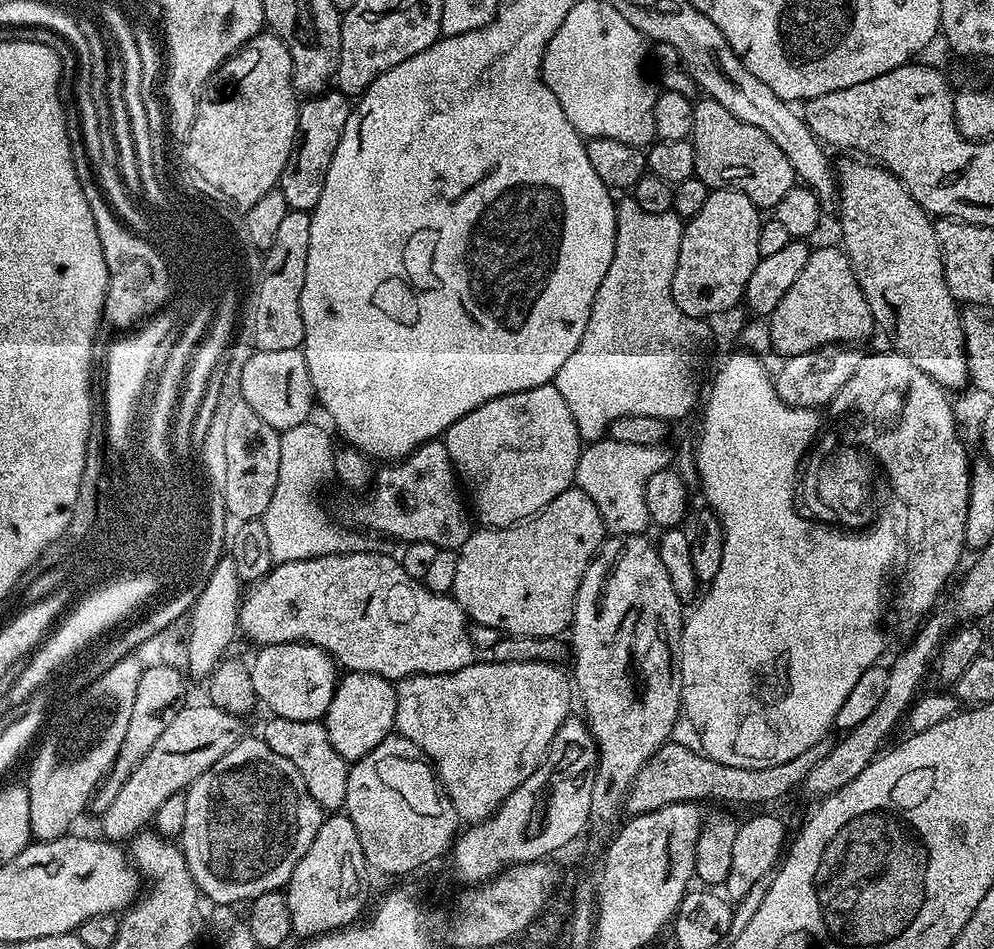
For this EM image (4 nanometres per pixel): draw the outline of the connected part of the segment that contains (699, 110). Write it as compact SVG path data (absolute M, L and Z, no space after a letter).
M707 98L695 101L692 110L691 142L696 163L695 179L707 184L709 189L733 188L746 194L761 210L772 210L789 190L797 187L798 177L790 158L778 150L770 134L762 134L758 126L743 124L726 106Z

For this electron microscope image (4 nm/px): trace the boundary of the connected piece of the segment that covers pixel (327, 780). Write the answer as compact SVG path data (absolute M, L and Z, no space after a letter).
M272 716L264 724L262 739L266 742L266 746L270 746L270 750L274 750L274 754L282 754L282 758L286 758L286 762L292 763L294 770L302 774L302 782L306 782L306 790L310 790L310 798L314 798L314 802L318 802L318 806L323 808L325 813L336 814L343 809L350 764L342 758L342 754L338 754L338 750L334 750L334 746L330 746L330 734L326 734L324 723L318 720L295 720Z

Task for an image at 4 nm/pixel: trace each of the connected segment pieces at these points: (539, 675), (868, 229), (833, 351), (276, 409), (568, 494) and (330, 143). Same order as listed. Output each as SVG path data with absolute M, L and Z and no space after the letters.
M514 661L509 664L477 662L457 672L447 672L444 676L407 676L405 680L396 684L395 731L410 742L414 742L414 746L418 746L418 750L422 750L424 755L428 757L443 795L448 797L448 800L454 806L457 817L465 825L481 824L484 820L489 820L502 806L505 798L515 788L522 786L522 782L526 782L526 778L530 778L530 774L534 774L536 767L544 761L549 748L552 747L552 741L558 734L558 730L563 726L564 721L569 719L571 712L568 711L571 710L572 704L574 708L573 685L570 683L565 669L563 672L560 668L562 667L555 663L544 663L542 661Z
M848 160L844 165L838 168L838 205L840 204L840 232L844 235L843 251L848 253L848 261L852 263L854 274L860 283L860 289L864 291L864 297L868 300L868 305L872 311L872 319L886 335L892 339L891 347L895 351L901 352L906 358L910 358L910 362L914 362L914 366L918 366L918 370L922 370L926 374L930 374L930 378L934 378L934 382L938 382L940 387L945 390L953 390L952 388L960 388L963 384L969 383L968 372L968 355L964 349L964 321L962 319L961 305L950 294L950 286L946 286L946 278L944 277L944 263L942 262L942 250L938 242L938 234L933 217L920 205L914 202L914 198L906 190L906 186L902 183L894 173L889 172L886 168L881 168L872 162L860 160Z
M827 344L810 350L806 354L794 354L783 361L777 372L774 372L778 398L795 408L814 408L817 410L831 405L833 398L854 378L854 370L862 366L865 353L856 346L846 344Z
M262 348L253 353L242 366L242 398L250 402L250 410L279 433L308 422L312 404L314 408L314 393L303 351L300 348Z
M575 486L567 488L554 502L550 502L543 510L536 513L531 520L513 524L511 528L490 528L481 527L473 531L472 535L460 549L458 549L458 571L454 574L454 586L451 595L459 602L464 615L468 617L473 624L481 624L484 627L496 628L502 633L513 636L534 636L534 637L559 637L563 628L564 631L571 625L572 608L576 605L576 595L578 586L582 582L584 572L588 569L588 563L594 559L596 552L606 539L606 527L603 522L602 514L599 513L598 506L594 504L583 493L583 490Z
M325 90L299 105L296 145L292 147L278 185L291 211L311 213L318 206L318 198L322 198L322 186L326 186L330 162L334 162L334 150L338 150L338 142L342 142L342 130L346 130L352 109L349 97L339 90Z

